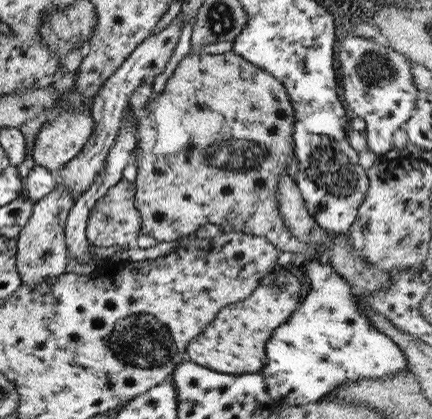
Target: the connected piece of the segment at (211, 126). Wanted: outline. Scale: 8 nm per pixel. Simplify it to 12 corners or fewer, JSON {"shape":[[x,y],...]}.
{"shape":[[192,50],[136,120],[140,235],[300,258],[284,86]]}

